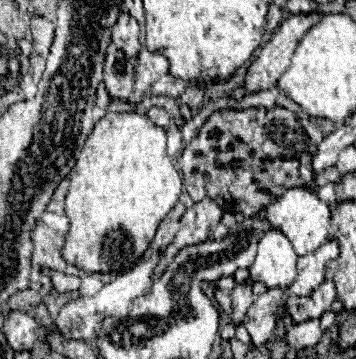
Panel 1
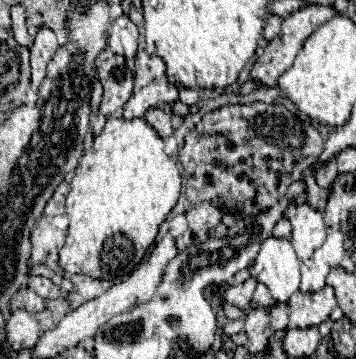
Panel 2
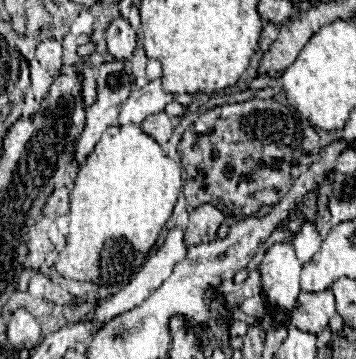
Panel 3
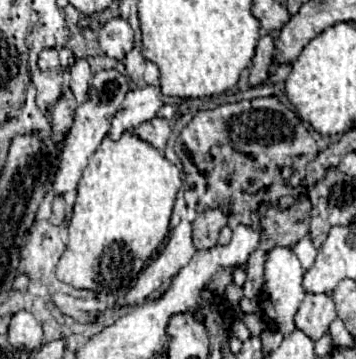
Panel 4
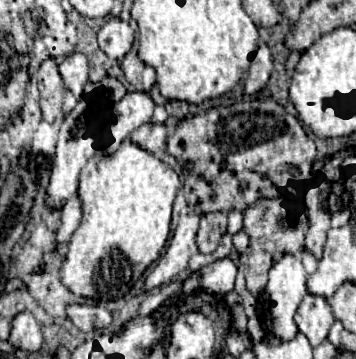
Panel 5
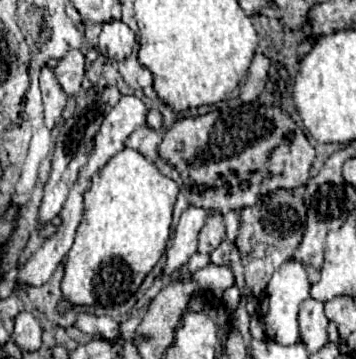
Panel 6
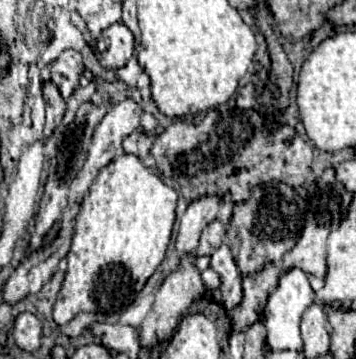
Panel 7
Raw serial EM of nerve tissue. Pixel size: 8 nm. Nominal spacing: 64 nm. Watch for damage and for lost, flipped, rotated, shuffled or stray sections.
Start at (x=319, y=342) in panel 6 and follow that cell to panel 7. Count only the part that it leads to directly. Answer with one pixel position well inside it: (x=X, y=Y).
(x=316, y=341)

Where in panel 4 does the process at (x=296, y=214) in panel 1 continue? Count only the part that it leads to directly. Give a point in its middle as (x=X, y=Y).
(x=307, y=254)

